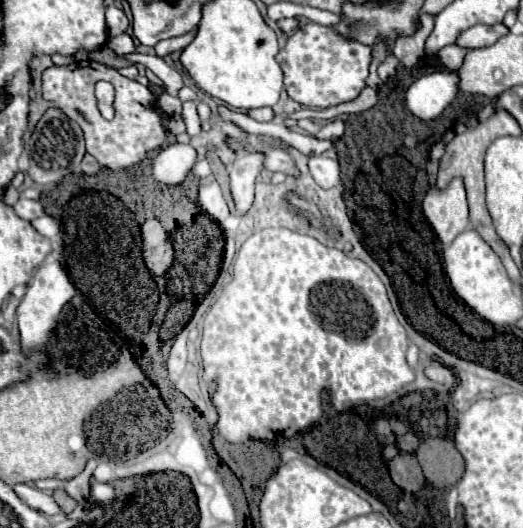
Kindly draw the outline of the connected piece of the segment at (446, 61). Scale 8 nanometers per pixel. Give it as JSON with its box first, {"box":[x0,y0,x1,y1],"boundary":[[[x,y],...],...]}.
{"box":[438,44,467,71],"boundary":[[[451,44],[438,52],[440,62],[449,70],[457,71],[462,65],[467,49]]]}

